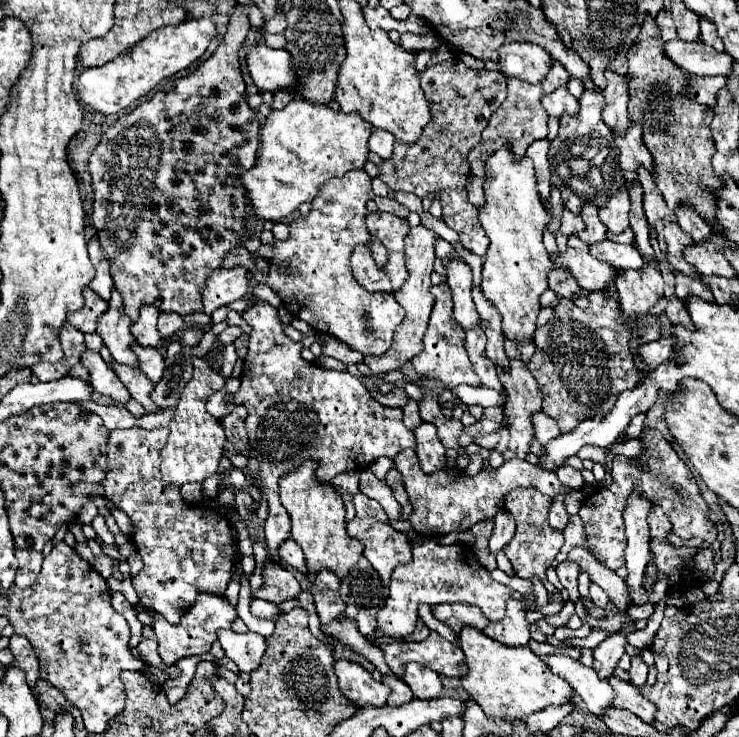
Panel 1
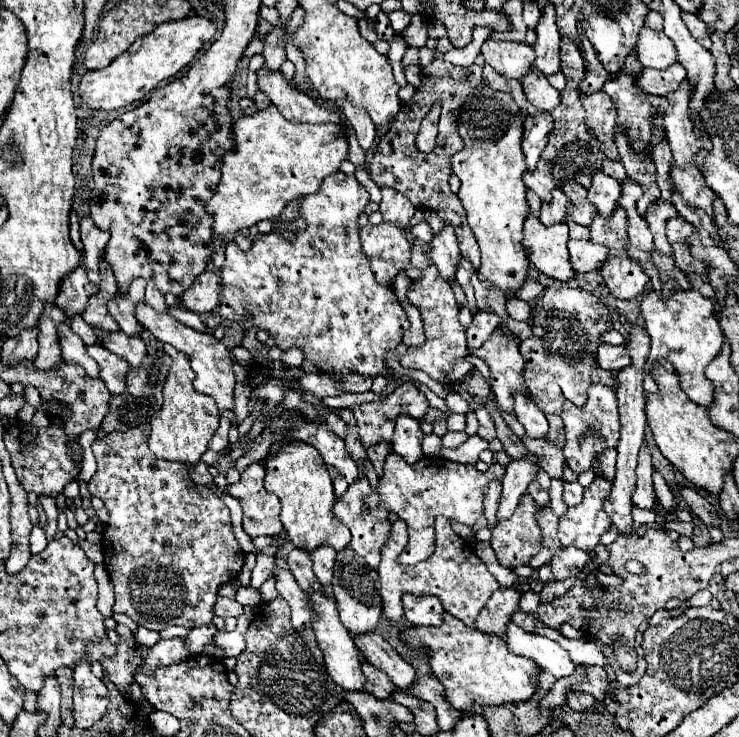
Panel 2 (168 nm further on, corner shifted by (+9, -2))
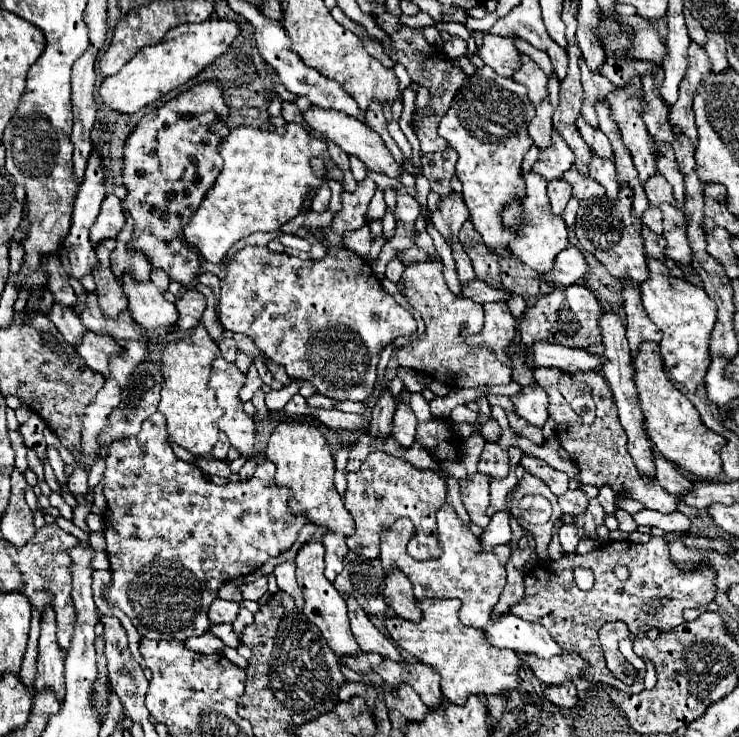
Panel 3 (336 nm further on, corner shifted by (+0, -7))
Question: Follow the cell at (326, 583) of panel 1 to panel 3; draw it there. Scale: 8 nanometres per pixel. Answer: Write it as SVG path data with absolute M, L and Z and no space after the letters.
M325 533L323 535L323 547L325 547L325 577L333 583L335 577L343 569L343 559L349 553L345 545L345 535L341 533Z

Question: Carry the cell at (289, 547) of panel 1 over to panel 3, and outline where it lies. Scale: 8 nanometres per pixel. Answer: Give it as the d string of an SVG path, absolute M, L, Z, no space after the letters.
M311 541L311 543L305 543L297 557L295 557L295 565L297 565L297 583L303 591L303 599L305 599L305 617L315 623L327 645L331 647L331 651L335 653L337 657L337 663L339 665L345 665L343 663L343 657L359 657L363 651L359 649L351 629L349 629L349 617L347 617L347 603L343 601L343 597L339 597L339 591L333 587L331 581L327 581L327 577L323 575L323 569L325 569L325 563L323 563L323 545L319 541Z

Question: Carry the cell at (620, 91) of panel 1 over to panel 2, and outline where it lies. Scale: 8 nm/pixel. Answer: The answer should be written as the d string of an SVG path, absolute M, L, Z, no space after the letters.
M578 24L578 36L580 36L580 42L582 42L582 52L584 52L584 60L588 64L588 70L584 72L584 80L580 84L580 88L586 92L586 94L592 94L594 90L600 90L604 86L604 82L608 80L608 72L604 70L602 62L596 58L594 50L592 50L592 44L584 38L584 30L582 26Z

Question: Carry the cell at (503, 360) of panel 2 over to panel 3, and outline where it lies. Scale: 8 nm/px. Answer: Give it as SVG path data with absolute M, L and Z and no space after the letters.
M505 301L485 303L483 309L485 309L483 331L477 333L475 337L471 337L467 343L475 345L475 347L487 345L501 363L509 363L509 367L511 367L513 363L511 363L511 357L507 355L507 349L515 341L517 319L511 315Z

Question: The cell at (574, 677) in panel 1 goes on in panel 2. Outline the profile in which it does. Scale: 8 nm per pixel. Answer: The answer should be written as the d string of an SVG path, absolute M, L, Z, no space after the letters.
M514 622L506 626L508 628L502 638L510 648L510 652L534 660L540 668L546 668L556 678L566 678L574 674L576 664L570 660L568 652L558 642L534 632L526 632Z

